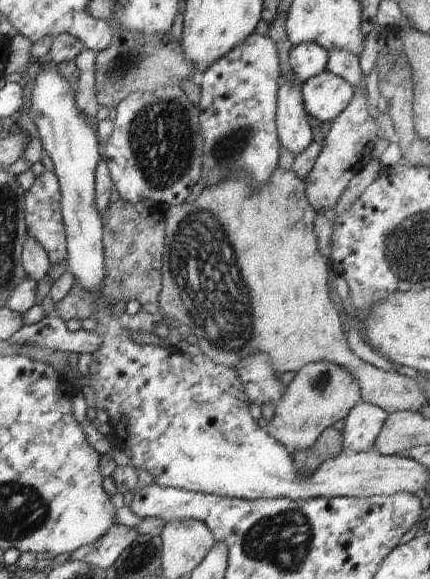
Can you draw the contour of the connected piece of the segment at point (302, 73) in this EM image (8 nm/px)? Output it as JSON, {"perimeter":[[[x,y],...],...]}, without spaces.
{"perimeter":[[[313,42],[297,44],[289,54],[289,65],[302,83],[324,72],[327,62],[329,62],[328,52]]]}

